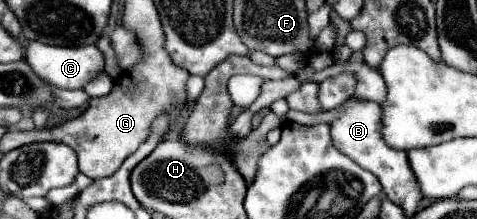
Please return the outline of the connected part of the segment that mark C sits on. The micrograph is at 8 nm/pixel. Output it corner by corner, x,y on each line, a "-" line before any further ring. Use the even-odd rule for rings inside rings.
33,41
27,45
27,63
35,69
35,73
39,73
45,81
51,81
51,85
59,89
83,89
91,79
95,79
105,69
105,57
97,49
97,45
55,47

